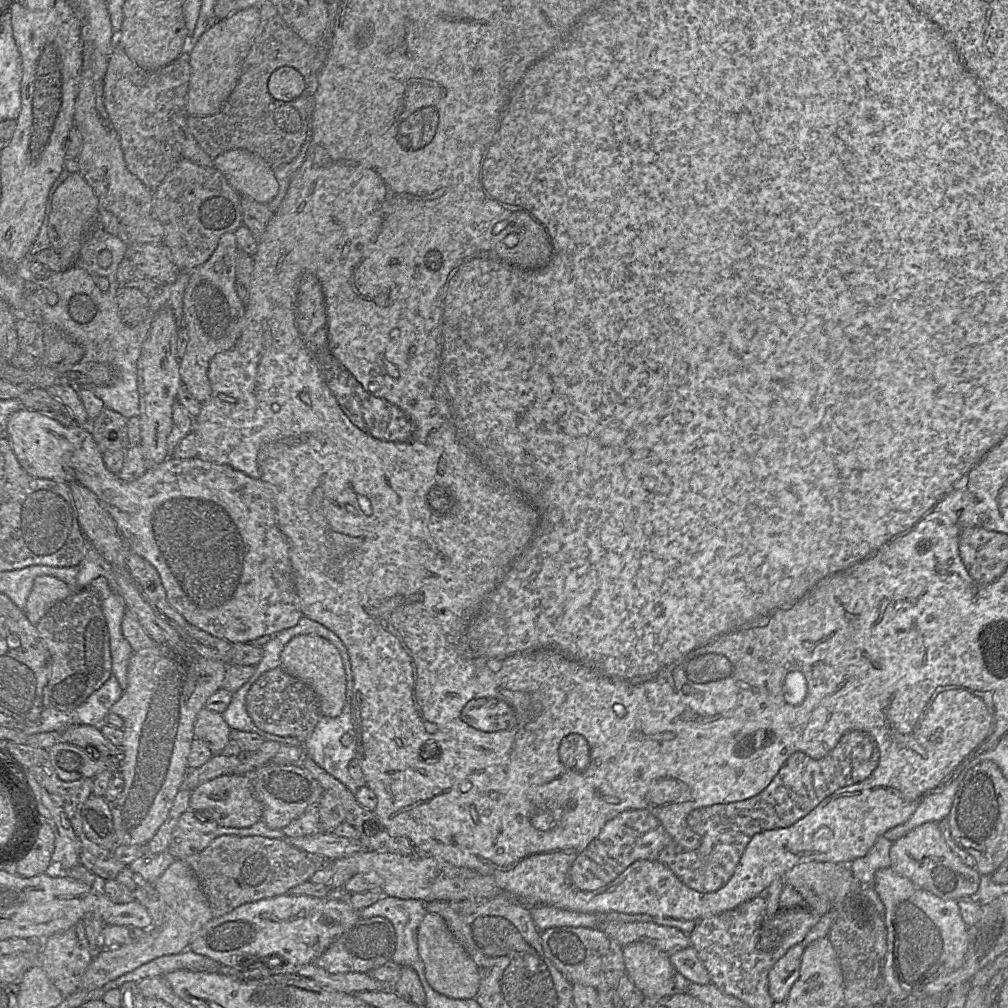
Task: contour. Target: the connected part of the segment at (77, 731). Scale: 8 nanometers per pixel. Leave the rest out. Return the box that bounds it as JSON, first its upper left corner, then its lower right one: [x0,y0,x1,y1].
[61,725,123,774]

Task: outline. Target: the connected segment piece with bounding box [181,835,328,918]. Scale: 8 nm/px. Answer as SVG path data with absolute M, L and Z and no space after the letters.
M236 835L218 836L203 851L181 859L197 876L214 918L223 916L245 903L285 895L291 888L309 881L311 876L328 862L325 857L296 848L282 838Z

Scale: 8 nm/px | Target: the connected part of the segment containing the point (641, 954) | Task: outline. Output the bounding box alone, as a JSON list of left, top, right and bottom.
[623,942,677,998]

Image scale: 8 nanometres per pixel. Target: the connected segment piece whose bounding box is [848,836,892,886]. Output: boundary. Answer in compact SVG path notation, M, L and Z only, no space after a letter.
M884 836L879 837L871 849L863 857L857 858L850 864L853 876L863 886L873 886L876 872L890 867L890 848L892 842Z

